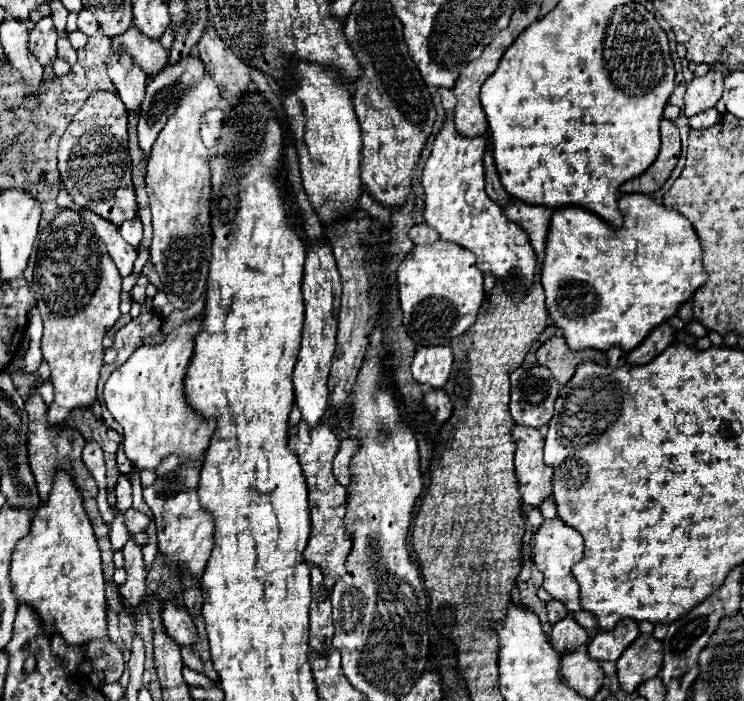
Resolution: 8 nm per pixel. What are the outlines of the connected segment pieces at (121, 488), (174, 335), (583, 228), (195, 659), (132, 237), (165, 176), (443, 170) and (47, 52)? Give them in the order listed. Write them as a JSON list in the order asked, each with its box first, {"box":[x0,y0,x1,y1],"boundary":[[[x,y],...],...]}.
[{"box":[116,474,132,512],"boundary":[[[126,474],[118,476],[118,484],[116,484],[116,508],[120,512],[126,512],[132,506],[132,486]]]},{"box":[104,318,212,470],"boundary":[[[200,318],[194,322],[186,322],[184,326],[176,328],[166,336],[166,340],[160,346],[140,346],[120,368],[112,372],[108,378],[108,384],[104,386],[104,402],[114,420],[124,428],[124,452],[132,466],[140,470],[156,470],[156,466],[168,458],[170,454],[176,454],[182,462],[188,462],[200,458],[212,436],[212,424],[208,420],[200,420],[196,412],[184,404],[184,368],[188,366],[188,360],[192,358],[192,336],[196,336],[196,328],[200,328]]]},{"box":[540,194,704,352],"boundary":[[[622,194],[618,200],[618,208],[622,210],[624,216],[624,224],[622,228],[612,228],[608,222],[604,222],[602,218],[598,218],[594,212],[584,210],[580,206],[560,206],[552,210],[552,218],[550,218],[550,226],[548,226],[548,236],[546,236],[546,250],[544,250],[544,262],[542,262],[542,274],[540,274],[540,282],[542,288],[546,292],[546,308],[550,318],[554,320],[554,324],[558,328],[562,328],[562,336],[566,338],[566,344],[572,352],[578,350],[586,350],[586,348],[596,348],[606,352],[612,346],[622,348],[624,352],[630,352],[632,348],[636,348],[652,328],[660,326],[662,322],[666,322],[670,316],[676,314],[678,306],[686,300],[690,300],[692,292],[696,292],[696,288],[700,288],[700,284],[704,284],[704,270],[702,270],[702,248],[698,242],[698,236],[694,234],[692,224],[688,222],[688,218],[684,218],[682,214],[664,208],[662,204],[656,204],[654,200],[650,200],[644,194]]]},{"box":[182,648,202,672],"boundary":[[[182,648],[182,660],[188,668],[192,668],[196,672],[202,672],[202,660],[196,652],[192,652],[192,648]]]},{"box":[120,216,142,248],"boundary":[[[136,216],[132,220],[126,220],[120,226],[120,234],[128,244],[132,244],[136,248],[140,244],[140,240],[142,240],[142,222],[140,222],[140,218]]]},{"box":[146,74,220,310],"boundary":[[[206,74],[200,84],[182,96],[174,116],[158,134],[146,166],[146,192],[154,226],[150,260],[162,278],[162,290],[176,310],[186,310],[204,294],[212,232],[208,228],[208,148],[200,140],[200,118],[218,100],[220,92]]]},{"box":[422,120,538,300],"boundary":[[[452,120],[438,132],[432,152],[422,170],[424,188],[424,222],[432,226],[440,240],[454,242],[476,256],[476,266],[492,274],[512,300],[520,300],[534,284],[538,256],[528,234],[516,222],[504,216],[500,206],[488,200],[484,190],[484,138],[462,138],[456,134]]]},{"box":[28,18,56,66],"boundary":[[[42,18],[30,32],[28,48],[42,66],[50,66],[56,60],[56,28],[52,18]]]}]

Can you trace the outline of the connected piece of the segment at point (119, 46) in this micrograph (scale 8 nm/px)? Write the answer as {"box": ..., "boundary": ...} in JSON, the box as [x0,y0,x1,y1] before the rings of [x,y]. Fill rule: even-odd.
{"box":[112,26,168,76],"boundary":[[[134,26],[128,28],[128,32],[112,38],[112,52],[128,54],[132,62],[148,76],[156,76],[168,62],[168,52],[160,46],[160,42],[148,40],[148,36],[140,36]]]}

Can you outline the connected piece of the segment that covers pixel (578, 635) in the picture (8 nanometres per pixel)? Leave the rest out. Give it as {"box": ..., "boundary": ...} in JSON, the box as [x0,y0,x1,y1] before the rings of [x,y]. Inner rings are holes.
{"box":[550,616,590,654],"boundary":[[[566,616],[564,620],[556,622],[556,626],[552,626],[552,634],[550,634],[550,644],[554,650],[558,650],[560,654],[572,652],[578,646],[588,644],[590,636],[588,632],[574,622],[572,616]]]}

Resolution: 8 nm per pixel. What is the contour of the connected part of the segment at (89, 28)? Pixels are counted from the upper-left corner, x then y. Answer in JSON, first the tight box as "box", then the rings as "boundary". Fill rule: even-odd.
{"box":[78,10,98,36],"boundary":[[[82,10],[78,14],[78,30],[84,32],[84,34],[88,34],[88,36],[92,36],[92,34],[98,32],[98,24],[96,24],[96,18],[92,16],[92,12]]]}

